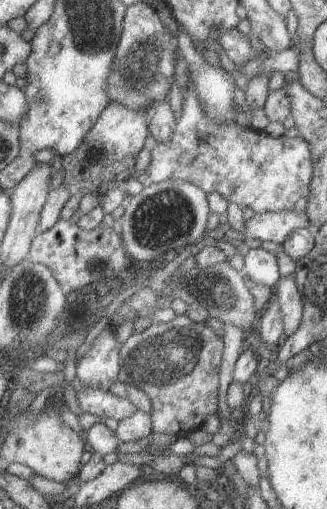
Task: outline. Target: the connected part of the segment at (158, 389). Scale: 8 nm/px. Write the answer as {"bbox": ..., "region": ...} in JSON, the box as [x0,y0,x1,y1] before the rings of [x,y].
{"bbox":[120,314,223,435],"region":[[[182,314],[170,322],[152,323],[142,332],[134,333],[123,343],[120,356],[120,381],[144,390],[152,402],[150,414],[152,433],[186,435],[217,412],[218,373],[223,340],[204,323],[198,324]]]}

